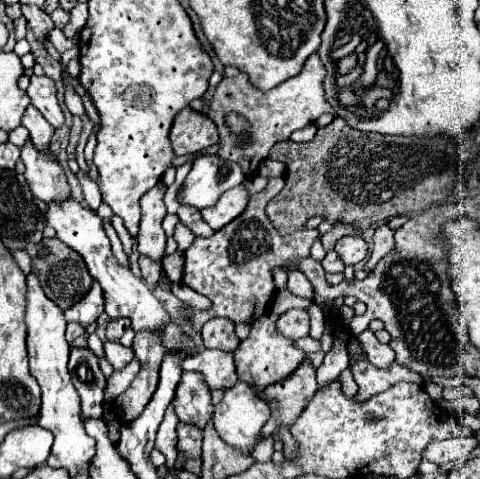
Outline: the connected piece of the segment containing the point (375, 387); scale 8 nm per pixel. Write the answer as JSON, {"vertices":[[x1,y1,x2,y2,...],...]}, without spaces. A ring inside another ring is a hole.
{"vertices":[[349,352,349,368,359,386,359,392,357,392,359,402,373,398,373,394,385,392,385,390,389,390,389,386,395,386,399,382,421,384,421,380,423,380,419,374,415,374,395,362,389,368,375,368,367,358,355,358,351,352]]}

